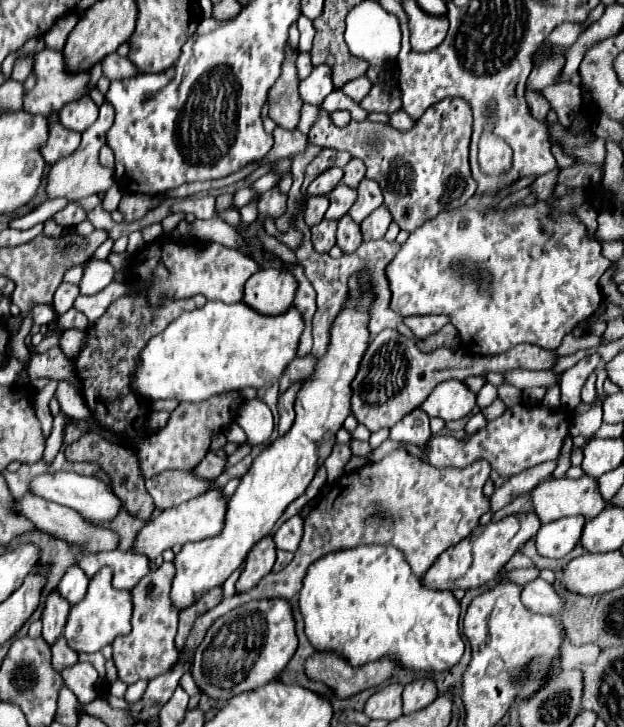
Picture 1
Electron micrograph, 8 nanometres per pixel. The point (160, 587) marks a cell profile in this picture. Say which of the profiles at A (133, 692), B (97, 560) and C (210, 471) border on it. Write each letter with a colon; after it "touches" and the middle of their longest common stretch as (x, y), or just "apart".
A: touches (138, 680)
B: touches (140, 578)
C: apart

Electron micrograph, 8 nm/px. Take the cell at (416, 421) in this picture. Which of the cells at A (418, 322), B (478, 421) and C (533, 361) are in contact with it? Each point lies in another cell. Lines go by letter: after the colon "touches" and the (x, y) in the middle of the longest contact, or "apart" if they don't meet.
A: apart
B: apart
C: touches (404, 416)

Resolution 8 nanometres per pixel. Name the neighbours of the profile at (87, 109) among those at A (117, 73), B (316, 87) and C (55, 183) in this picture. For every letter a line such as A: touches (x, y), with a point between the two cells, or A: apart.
A: apart
B: apart
C: touches (93, 123)

